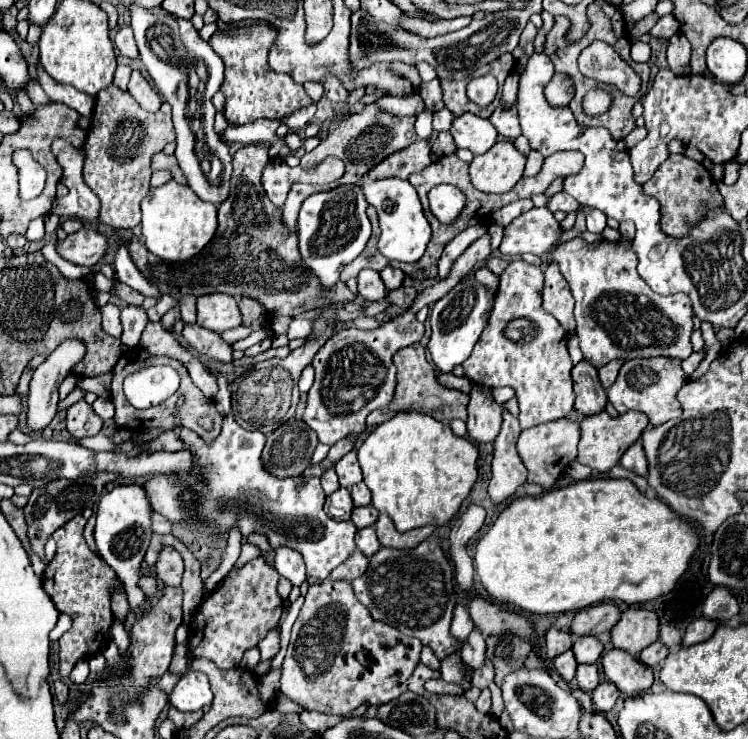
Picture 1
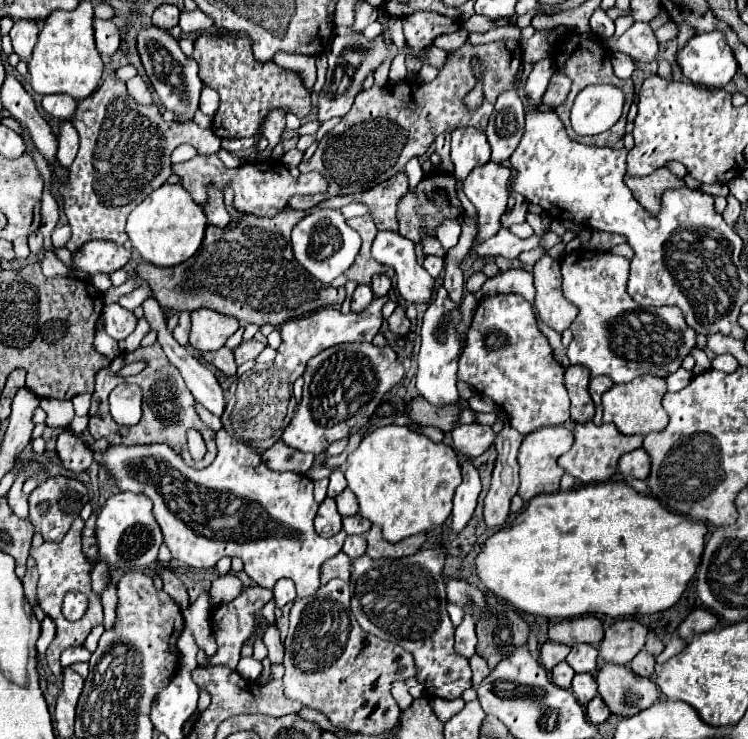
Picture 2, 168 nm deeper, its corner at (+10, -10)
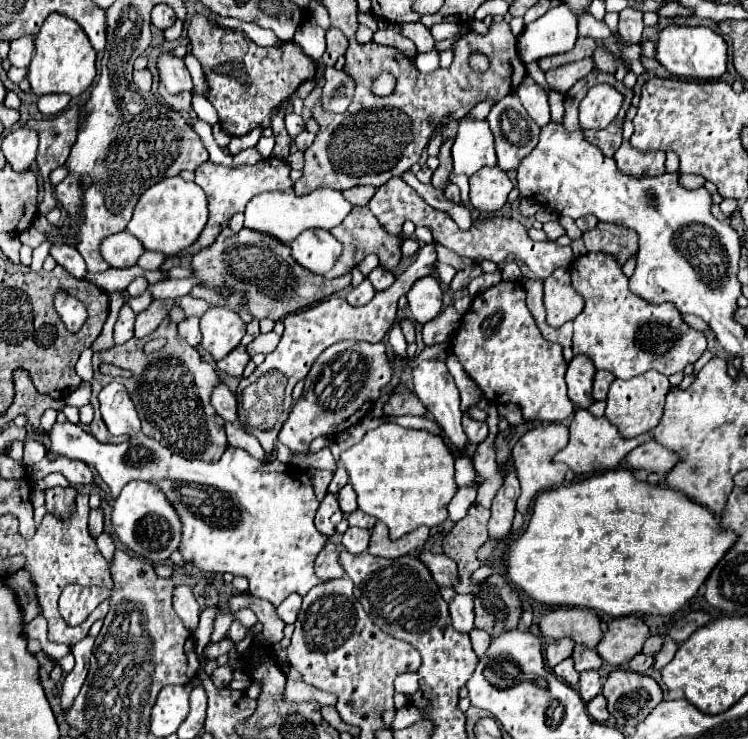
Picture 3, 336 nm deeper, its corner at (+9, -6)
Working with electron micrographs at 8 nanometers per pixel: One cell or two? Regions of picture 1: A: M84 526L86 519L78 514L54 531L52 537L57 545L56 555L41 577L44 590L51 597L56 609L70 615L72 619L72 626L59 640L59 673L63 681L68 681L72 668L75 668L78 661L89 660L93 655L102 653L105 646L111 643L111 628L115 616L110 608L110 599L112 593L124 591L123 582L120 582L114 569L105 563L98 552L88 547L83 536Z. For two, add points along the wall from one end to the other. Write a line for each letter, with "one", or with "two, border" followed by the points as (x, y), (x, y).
A: one

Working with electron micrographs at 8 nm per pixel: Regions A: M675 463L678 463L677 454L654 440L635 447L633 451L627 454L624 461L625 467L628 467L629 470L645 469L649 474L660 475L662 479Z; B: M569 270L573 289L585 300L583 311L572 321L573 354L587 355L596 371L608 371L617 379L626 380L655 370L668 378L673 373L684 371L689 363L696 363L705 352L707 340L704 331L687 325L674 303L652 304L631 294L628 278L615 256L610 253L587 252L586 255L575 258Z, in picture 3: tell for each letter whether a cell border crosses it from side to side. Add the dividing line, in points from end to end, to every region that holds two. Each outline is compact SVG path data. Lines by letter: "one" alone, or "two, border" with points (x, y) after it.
A: one
B: one

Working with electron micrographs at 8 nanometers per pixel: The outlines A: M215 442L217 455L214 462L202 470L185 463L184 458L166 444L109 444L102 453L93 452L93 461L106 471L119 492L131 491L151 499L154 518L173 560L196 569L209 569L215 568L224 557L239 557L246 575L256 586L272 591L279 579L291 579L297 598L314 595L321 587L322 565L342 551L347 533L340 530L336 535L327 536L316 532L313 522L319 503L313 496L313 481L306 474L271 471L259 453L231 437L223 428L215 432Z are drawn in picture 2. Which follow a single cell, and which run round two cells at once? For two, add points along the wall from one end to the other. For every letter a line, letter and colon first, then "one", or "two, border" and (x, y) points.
A: one

